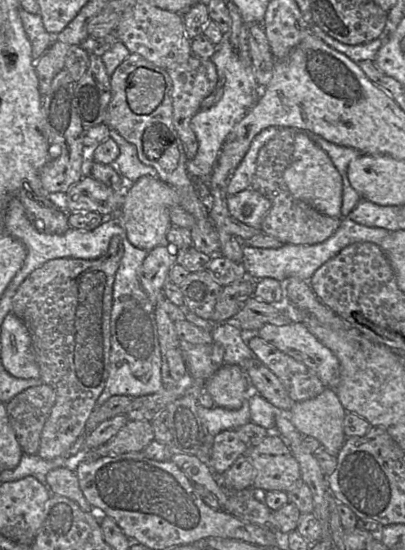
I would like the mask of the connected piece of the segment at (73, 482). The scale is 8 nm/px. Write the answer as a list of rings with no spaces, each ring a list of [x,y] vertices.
[[[67,467],[55,468],[47,473],[46,481],[51,495],[66,497],[77,503],[83,511],[92,511],[93,507],[83,495],[75,472]]]

